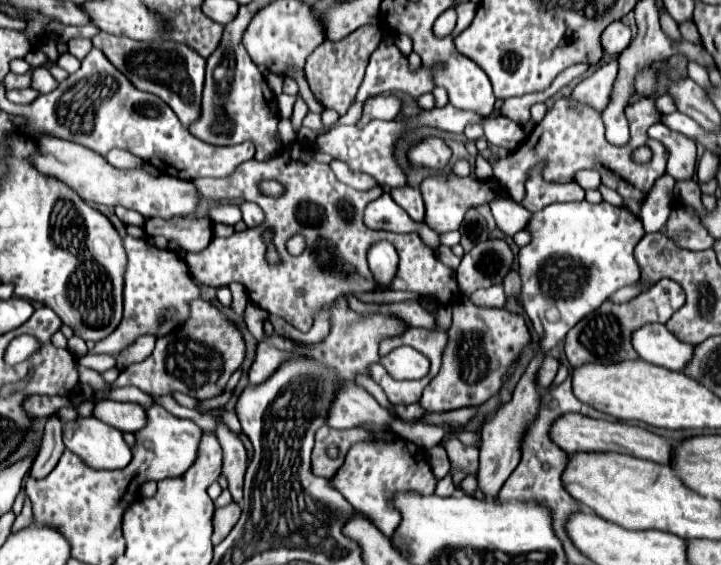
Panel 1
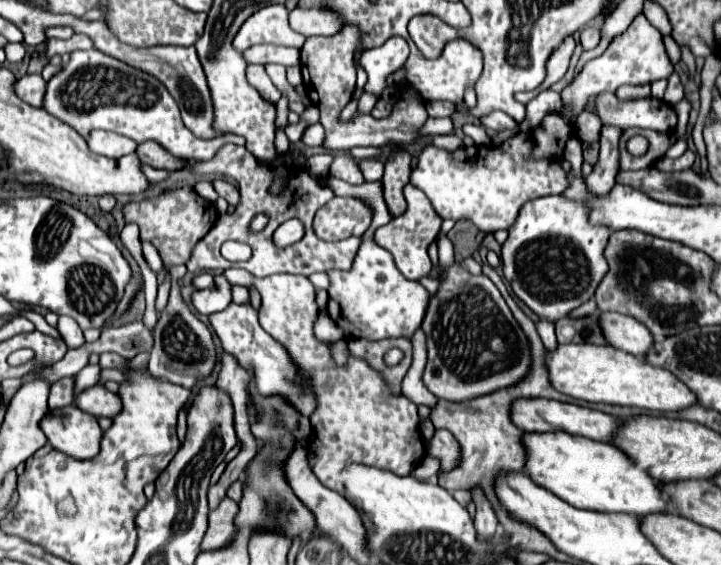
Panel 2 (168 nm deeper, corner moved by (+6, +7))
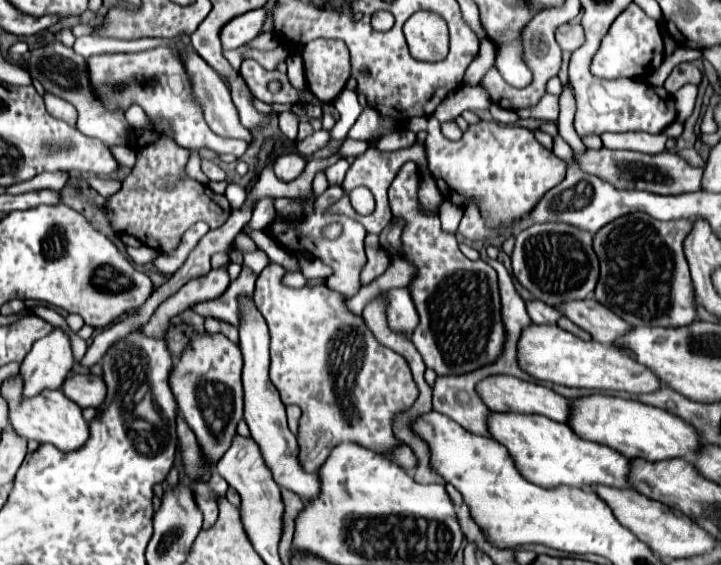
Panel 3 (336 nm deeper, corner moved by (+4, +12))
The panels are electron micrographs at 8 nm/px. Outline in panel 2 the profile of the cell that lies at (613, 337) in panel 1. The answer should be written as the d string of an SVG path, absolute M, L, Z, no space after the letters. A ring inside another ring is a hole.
M589 315L583 319L569 319L563 317L555 323L557 327L557 341L559 343L593 343L593 345L607 345L597 315Z

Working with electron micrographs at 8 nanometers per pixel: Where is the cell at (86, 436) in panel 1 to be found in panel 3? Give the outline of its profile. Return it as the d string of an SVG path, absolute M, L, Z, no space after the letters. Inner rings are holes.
M19 376L9 378L1 384L3 396L7 396L9 402L9 420L15 428L17 434L21 434L27 440L37 440L41 444L49 442L55 448L63 452L73 452L79 450L87 440L89 440L89 422L83 418L83 412L73 400L69 400L63 390L51 390L51 392L41 392L35 398L21 400L21 380Z

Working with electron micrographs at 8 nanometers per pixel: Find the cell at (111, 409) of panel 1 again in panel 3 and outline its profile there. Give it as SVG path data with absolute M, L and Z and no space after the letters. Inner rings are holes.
M75 374L63 382L61 390L81 408L99 408L107 396L103 378L95 374Z

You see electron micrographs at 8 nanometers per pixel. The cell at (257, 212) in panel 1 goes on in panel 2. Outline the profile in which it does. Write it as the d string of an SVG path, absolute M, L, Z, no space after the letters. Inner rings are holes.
M215 179L215 181L213 181L213 187L215 187L215 191L217 191L229 205L237 205L237 203L239 203L239 191L237 191L237 187L231 185L229 181L225 181L225 179Z

